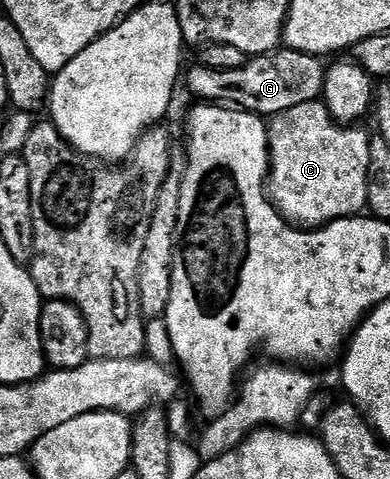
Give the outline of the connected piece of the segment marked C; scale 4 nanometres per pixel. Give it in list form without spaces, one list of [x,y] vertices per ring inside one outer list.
[[[321,100],[312,103],[300,103],[300,107],[292,107],[292,111],[278,113],[269,118],[268,136],[270,139],[270,171],[268,174],[268,196],[274,203],[274,208],[294,227],[321,227],[341,217],[359,216],[368,205],[368,187],[370,186],[370,142],[371,134],[366,134],[362,127],[343,127],[331,120]]]

